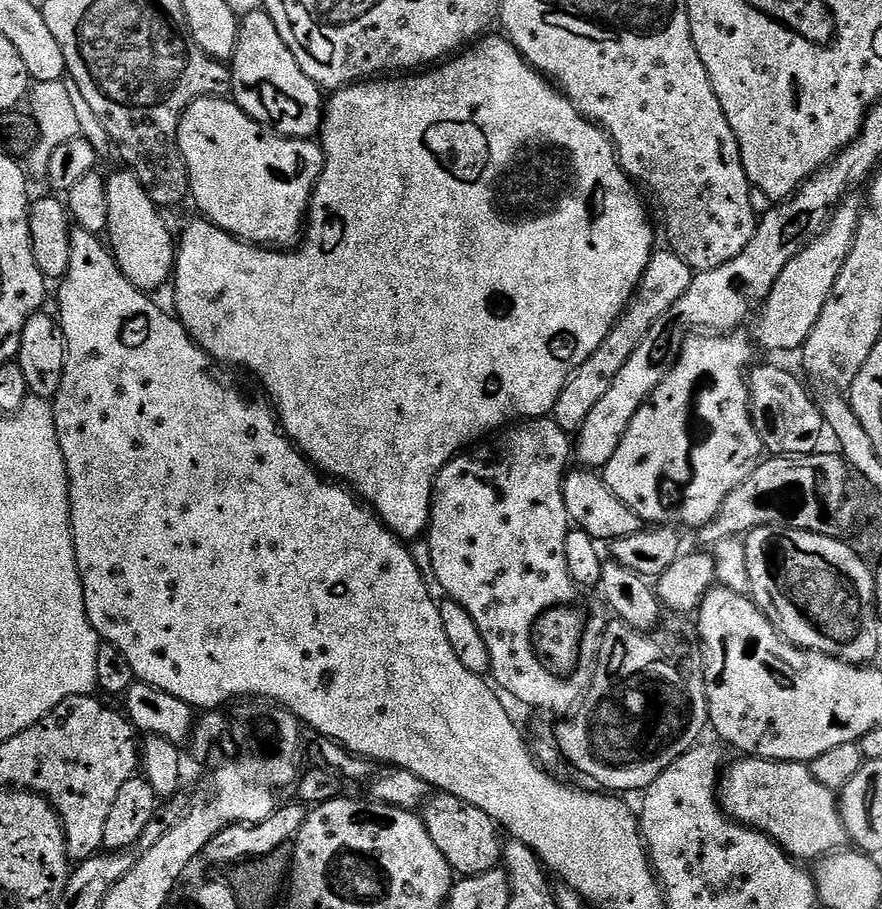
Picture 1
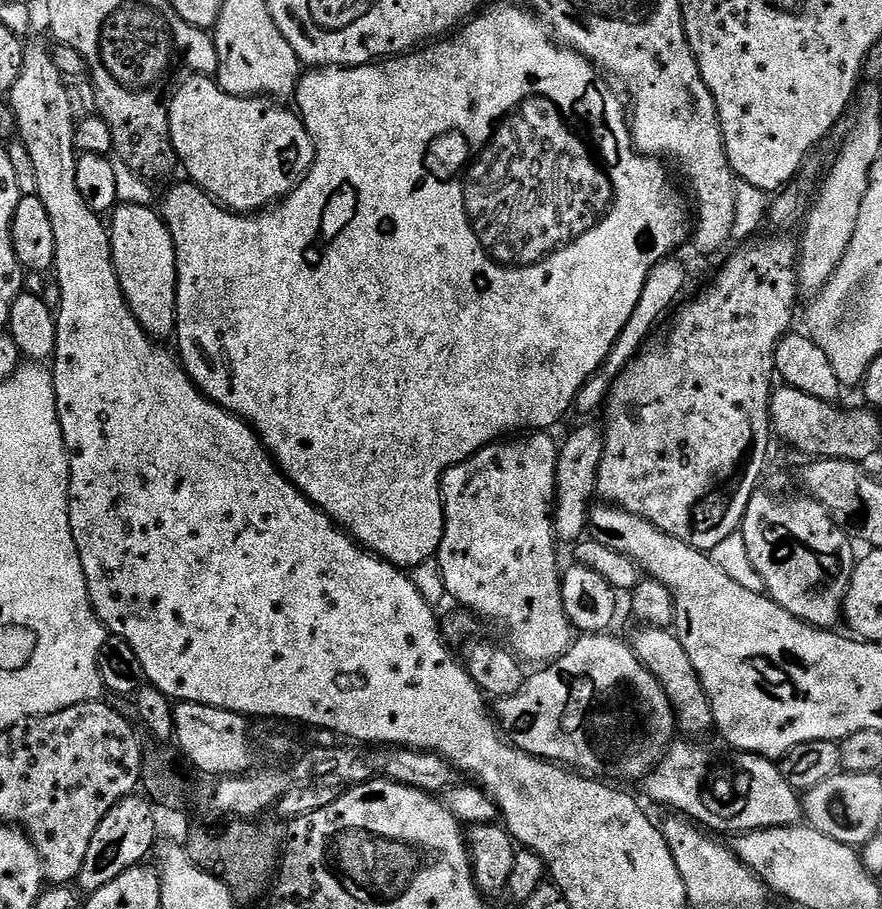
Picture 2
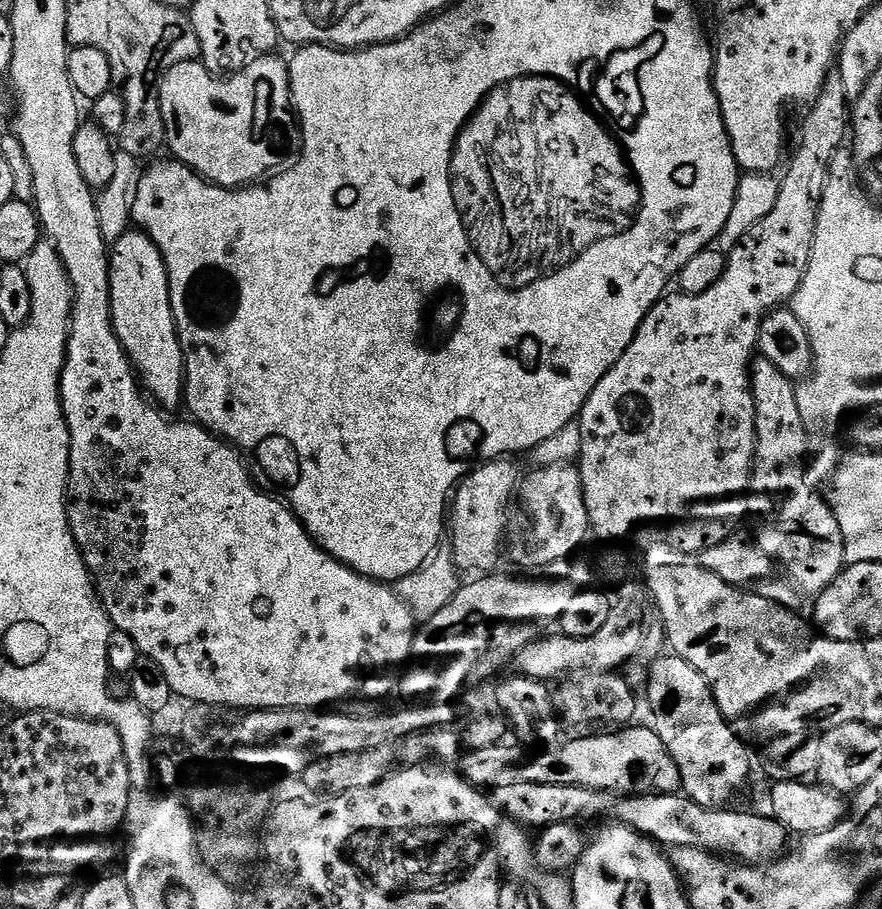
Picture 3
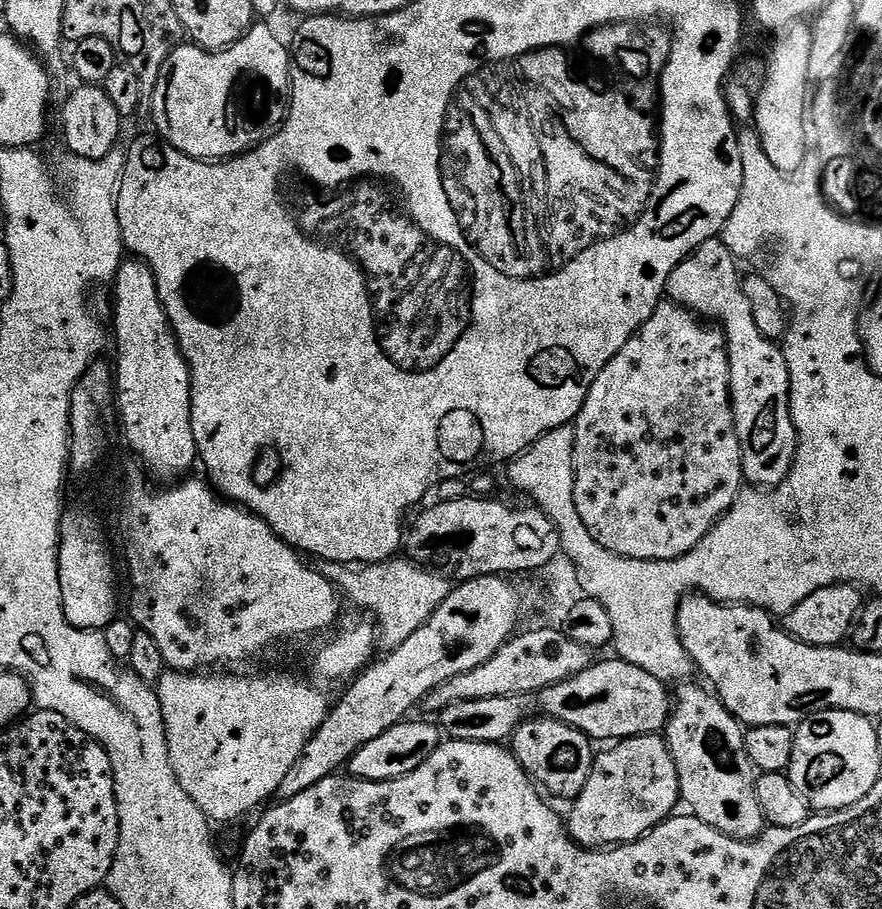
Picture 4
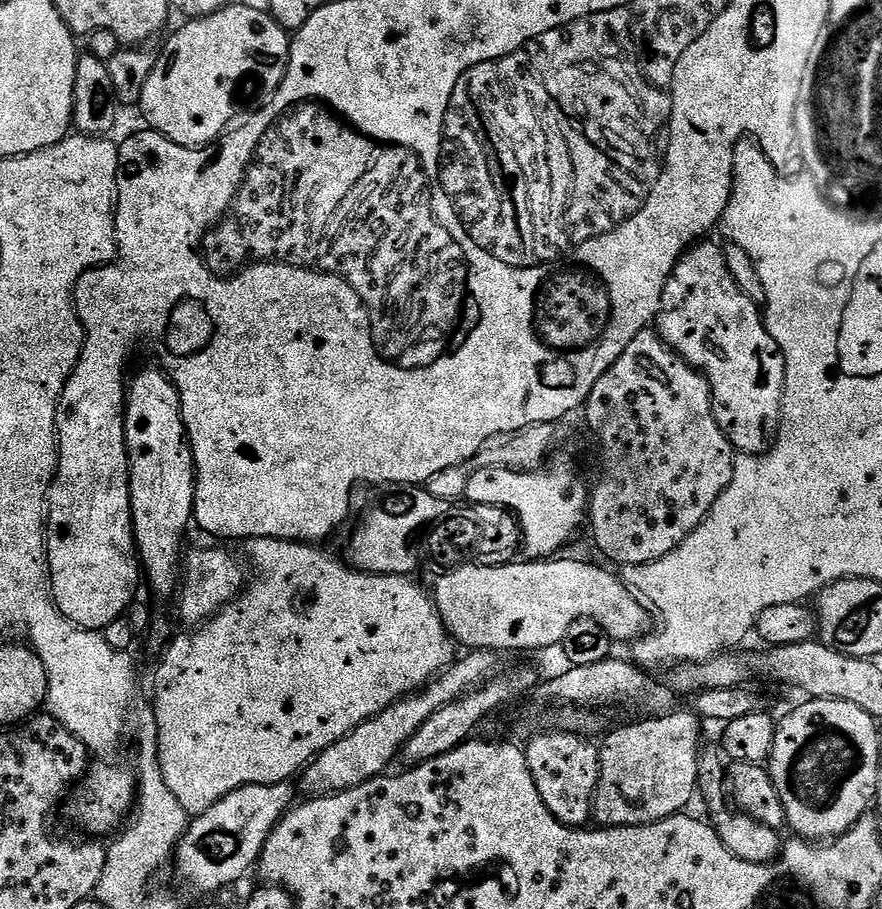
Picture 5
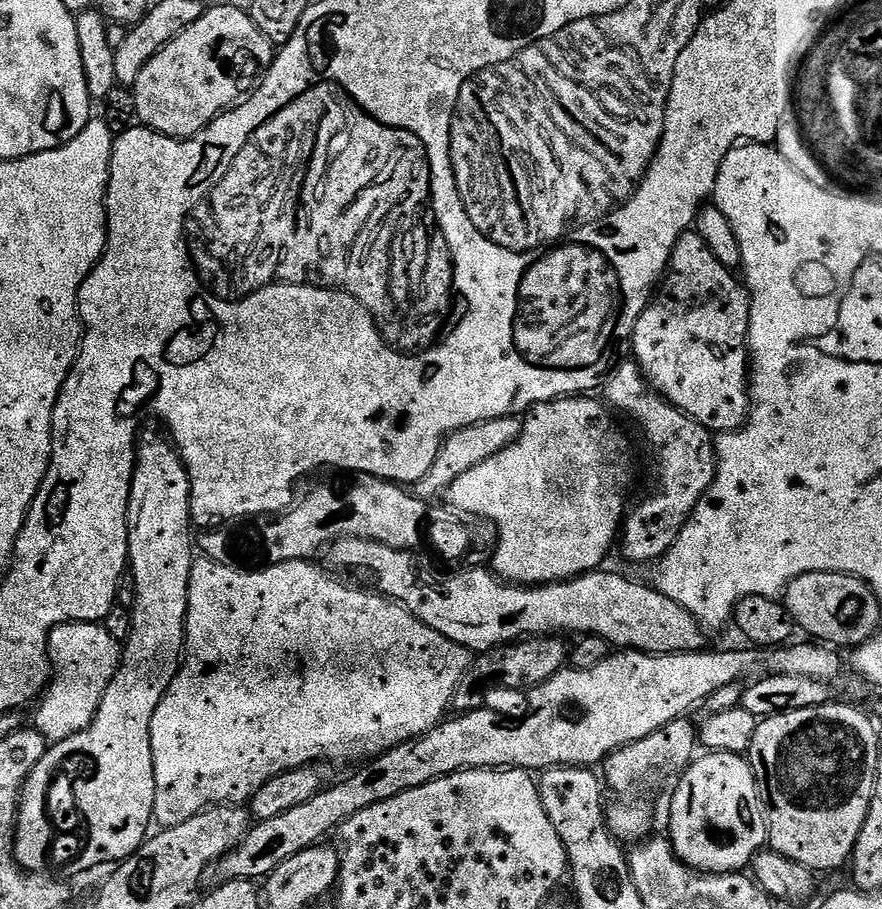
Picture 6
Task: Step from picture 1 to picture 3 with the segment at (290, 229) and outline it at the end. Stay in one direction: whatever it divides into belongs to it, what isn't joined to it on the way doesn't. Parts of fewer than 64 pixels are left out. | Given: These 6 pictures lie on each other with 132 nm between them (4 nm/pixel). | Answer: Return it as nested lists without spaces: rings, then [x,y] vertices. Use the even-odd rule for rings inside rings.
[[[269,54],[238,72],[221,76],[209,72],[196,60],[185,60],[168,69],[158,85],[167,151],[172,151],[169,153],[196,175],[203,176],[210,184],[219,184],[221,188],[255,184],[295,161],[300,155],[300,121],[292,106],[287,63],[278,57]]]

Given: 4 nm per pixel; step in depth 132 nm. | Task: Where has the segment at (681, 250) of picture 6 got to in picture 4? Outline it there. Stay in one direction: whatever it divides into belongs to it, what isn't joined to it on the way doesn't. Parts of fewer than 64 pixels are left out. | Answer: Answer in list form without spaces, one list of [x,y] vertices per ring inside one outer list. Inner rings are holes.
[[[713,238],[702,242],[684,261],[674,266],[668,279],[666,296],[671,303],[680,304],[689,312],[719,327],[728,346],[730,362],[730,394],[734,426],[738,430],[738,442],[744,455],[744,479],[760,490],[771,490],[790,474],[796,457],[796,427],[792,424],[788,401],[788,367],[781,345],[767,340],[754,322],[750,302],[744,293],[741,265],[736,255],[724,245],[723,239]]]

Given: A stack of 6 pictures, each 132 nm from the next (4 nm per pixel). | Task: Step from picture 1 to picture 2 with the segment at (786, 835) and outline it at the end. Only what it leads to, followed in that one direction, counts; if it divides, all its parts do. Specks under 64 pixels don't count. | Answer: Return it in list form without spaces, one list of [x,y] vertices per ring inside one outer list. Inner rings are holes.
[[[683,739],[673,742],[642,780],[642,786],[654,803],[665,804],[672,808],[668,810],[691,818],[712,834],[739,834],[801,823],[801,793],[782,778],[773,761],[755,756],[753,752],[736,752],[724,761],[710,749],[695,748]]]

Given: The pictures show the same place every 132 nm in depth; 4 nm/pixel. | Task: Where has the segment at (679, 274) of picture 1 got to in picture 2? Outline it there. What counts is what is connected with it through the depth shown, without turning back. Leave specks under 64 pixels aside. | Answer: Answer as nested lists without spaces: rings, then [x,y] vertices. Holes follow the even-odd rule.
[[[676,259],[660,260],[654,266],[654,270],[650,270],[650,278],[646,278],[646,286],[642,286],[642,298],[638,298],[638,306],[634,306],[634,314],[630,314],[626,326],[622,326],[622,334],[618,334],[618,342],[614,342],[606,362],[602,362],[600,369],[578,390],[574,405],[577,413],[601,411],[602,405],[607,401],[608,393],[612,390],[612,384],[649,343],[648,335],[655,330],[656,323],[668,311],[669,313],[673,311],[672,303],[683,294],[684,287],[688,284],[688,272],[684,269],[683,262]]]

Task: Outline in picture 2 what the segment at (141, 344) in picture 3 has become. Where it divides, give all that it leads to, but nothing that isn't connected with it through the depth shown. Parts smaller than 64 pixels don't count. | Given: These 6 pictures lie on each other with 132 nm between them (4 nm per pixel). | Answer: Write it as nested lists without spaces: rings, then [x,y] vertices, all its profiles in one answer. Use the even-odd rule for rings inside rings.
[[[124,204],[111,213],[110,235],[112,238],[112,261],[120,289],[128,309],[134,318],[154,338],[171,337],[176,331],[176,251],[172,235],[164,225],[163,215],[144,204]]]

